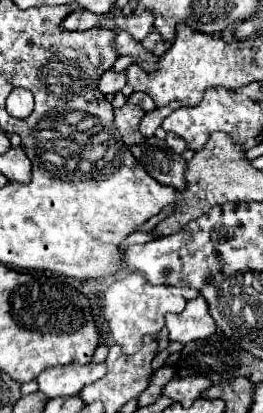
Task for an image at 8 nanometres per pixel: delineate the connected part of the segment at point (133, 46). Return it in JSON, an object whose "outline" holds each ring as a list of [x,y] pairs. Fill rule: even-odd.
{"outline":[[[126,31],[116,33],[116,49],[118,49],[120,55],[130,55],[130,57],[134,59],[134,63],[142,65],[142,67],[148,69],[148,71],[158,69],[158,57],[152,55],[150,51],[146,51],[146,49],[142,47],[142,43],[136,41],[136,39],[134,39],[130,33],[126,33]]]}

